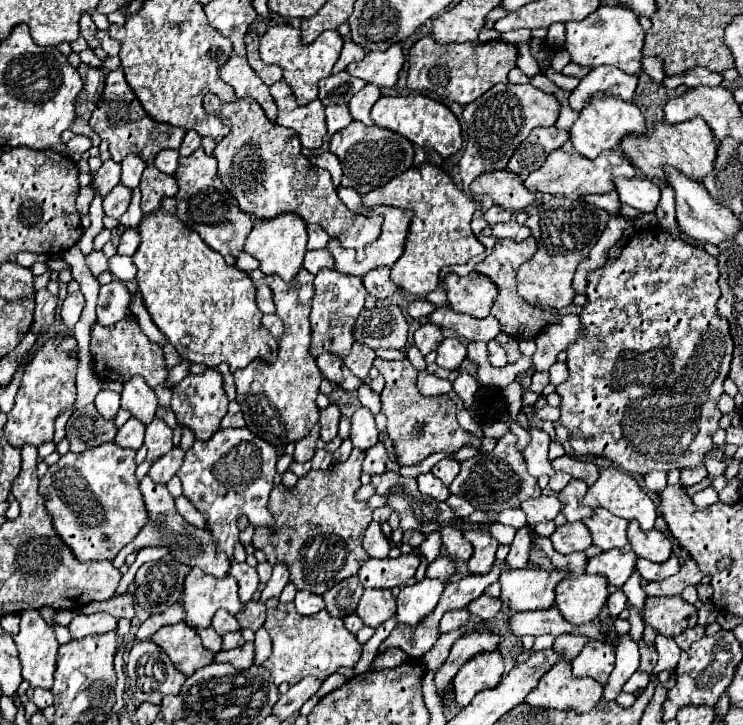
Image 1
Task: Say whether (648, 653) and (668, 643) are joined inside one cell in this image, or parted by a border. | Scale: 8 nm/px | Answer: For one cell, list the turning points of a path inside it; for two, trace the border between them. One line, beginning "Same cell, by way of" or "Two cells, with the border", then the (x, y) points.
Two cells, with the border (650, 675), (653, 671), (653, 668), (655, 668), (655, 666), (658, 663), (658, 653), (656, 650), (656, 644), (654, 643)

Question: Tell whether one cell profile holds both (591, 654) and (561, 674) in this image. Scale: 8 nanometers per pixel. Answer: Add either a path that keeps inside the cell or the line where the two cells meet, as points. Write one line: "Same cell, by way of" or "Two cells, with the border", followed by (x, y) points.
Two cells, with the border (571, 661), (572, 673), (576, 677), (594, 678), (597, 682), (599, 682), (599, 684), (604, 685)

